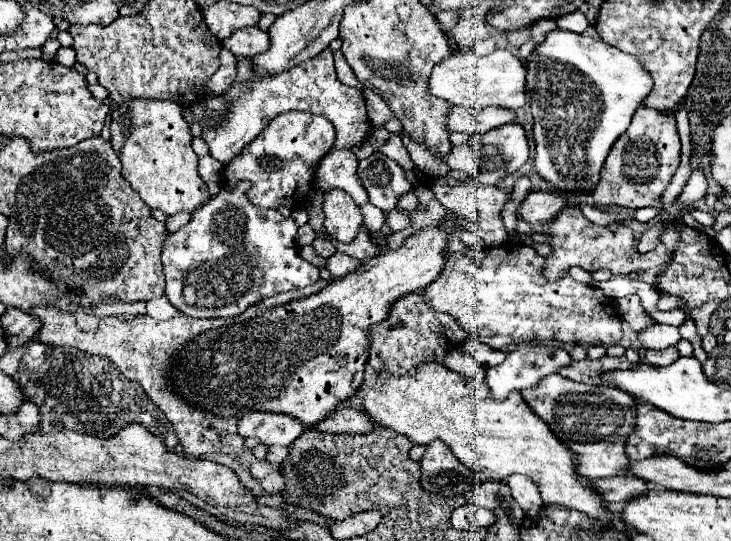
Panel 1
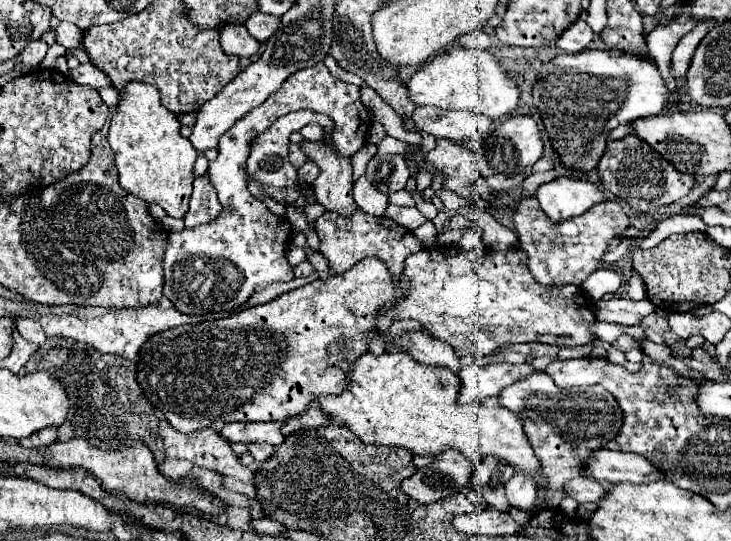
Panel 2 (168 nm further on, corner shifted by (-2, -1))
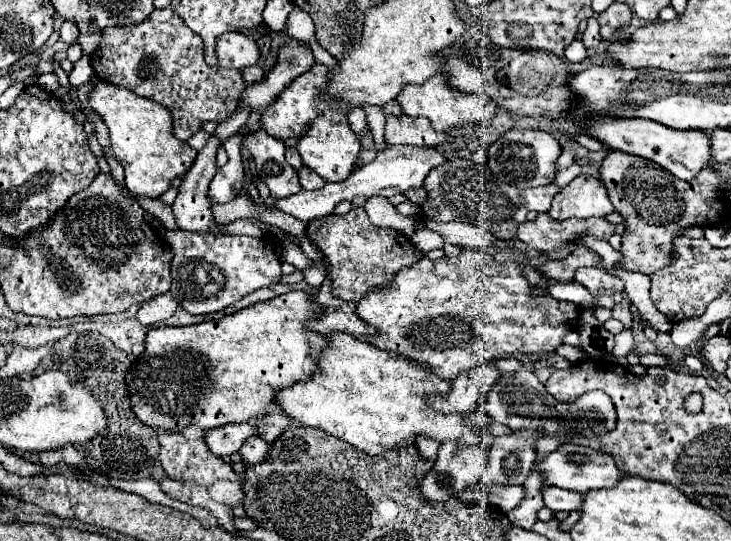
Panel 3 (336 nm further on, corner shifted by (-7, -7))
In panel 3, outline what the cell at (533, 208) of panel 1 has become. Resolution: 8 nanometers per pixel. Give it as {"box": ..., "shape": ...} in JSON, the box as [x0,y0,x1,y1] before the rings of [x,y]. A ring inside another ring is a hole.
{"box":[550,175,614,219],"shape":[[[578,175],[572,183],[568,183],[552,201],[550,217],[568,219],[568,217],[606,217],[614,207],[608,199],[606,187],[600,179],[592,175]]]}

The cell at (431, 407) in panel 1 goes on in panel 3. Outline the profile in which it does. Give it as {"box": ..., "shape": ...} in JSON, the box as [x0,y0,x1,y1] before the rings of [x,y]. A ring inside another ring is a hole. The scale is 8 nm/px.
{"box":[274,331,486,455],"shape":[[[332,331],[330,335],[326,335],[326,341],[328,347],[318,355],[318,365],[314,375],[310,375],[310,379],[306,381],[294,383],[292,387],[278,389],[274,397],[274,403],[282,409],[282,413],[286,413],[292,421],[298,421],[300,427],[322,429],[328,435],[334,435],[336,439],[342,439],[368,455],[378,455],[396,445],[410,445],[414,443],[416,435],[426,435],[438,439],[440,443],[448,439],[456,439],[460,447],[480,443],[480,431],[484,431],[486,427],[476,429],[472,421],[466,419],[464,415],[444,415],[434,411],[426,403],[428,395],[446,393],[450,389],[450,383],[434,375],[430,369],[408,363],[402,357],[390,357],[386,351],[380,351],[374,345],[354,335],[342,335]]]}

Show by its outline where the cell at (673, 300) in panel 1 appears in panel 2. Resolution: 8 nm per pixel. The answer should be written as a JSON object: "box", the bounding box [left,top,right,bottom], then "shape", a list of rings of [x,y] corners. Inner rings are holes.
{"box":[591,321,627,343],"shape":[[[601,321],[601,323],[595,323],[595,327],[591,331],[599,341],[613,343],[613,341],[617,341],[617,337],[623,333],[625,327],[627,325],[623,325],[623,323],[605,323],[605,321]]]}

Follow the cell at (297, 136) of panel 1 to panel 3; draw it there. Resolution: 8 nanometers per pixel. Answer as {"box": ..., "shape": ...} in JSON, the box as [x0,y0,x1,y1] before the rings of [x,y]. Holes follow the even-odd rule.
{"box":[244,129,302,199],"shape":[[[258,129],[244,137],[244,147],[254,157],[254,175],[266,183],[274,199],[290,197],[302,191],[296,169],[290,167],[284,159],[284,141]]]}

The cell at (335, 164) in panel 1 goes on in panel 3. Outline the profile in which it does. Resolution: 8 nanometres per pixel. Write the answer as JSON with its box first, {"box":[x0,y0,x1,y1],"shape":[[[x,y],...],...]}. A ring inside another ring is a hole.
{"box":[366,197,416,237],"shape":[[[370,197],[366,201],[366,213],[368,213],[370,221],[378,227],[394,229],[406,237],[412,237],[412,233],[416,231],[414,219],[400,215],[386,197]]]}

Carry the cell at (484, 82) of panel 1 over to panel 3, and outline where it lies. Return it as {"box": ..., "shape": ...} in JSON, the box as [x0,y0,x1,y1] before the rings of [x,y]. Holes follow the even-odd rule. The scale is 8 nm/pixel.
{"box":[396,73,498,131],"shape":[[[442,73],[430,77],[422,85],[406,85],[400,91],[400,95],[396,97],[396,103],[402,107],[402,113],[408,117],[430,119],[434,131],[448,131],[450,127],[460,125],[460,123],[490,123],[492,115],[498,109],[496,103],[492,103],[488,97],[466,95],[466,93],[450,89],[446,83],[446,77]]]}

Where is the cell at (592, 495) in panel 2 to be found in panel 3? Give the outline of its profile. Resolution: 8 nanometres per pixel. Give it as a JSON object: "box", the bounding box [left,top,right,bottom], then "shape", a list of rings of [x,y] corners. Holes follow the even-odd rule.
{"box":[542,487,584,513],"shape":[[[558,487],[544,489],[542,497],[544,497],[544,505],[552,513],[558,513],[558,511],[578,511],[582,507],[582,501],[584,501],[584,497],[580,493],[558,489]]]}

